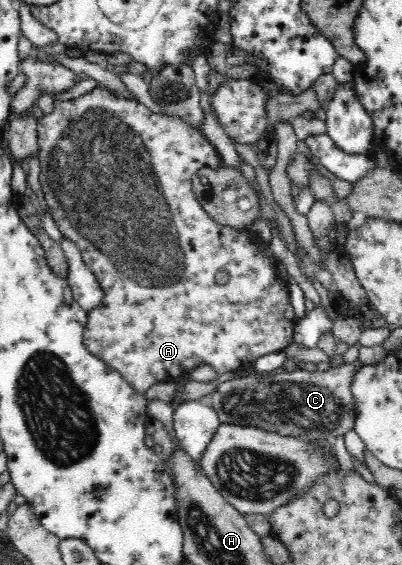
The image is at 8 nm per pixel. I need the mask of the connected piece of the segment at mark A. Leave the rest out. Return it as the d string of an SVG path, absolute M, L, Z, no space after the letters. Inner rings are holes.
M94 90L79 98L55 102L55 107L50 114L42 115L37 126L37 142L39 145L38 157L40 157L41 170L39 174L41 190L43 191L47 206L53 215L61 233L70 238L81 252L82 260L96 277L103 295L100 304L89 311L86 326L84 328L84 344L96 358L103 360L108 366L117 370L126 379L134 391L143 394L158 382L181 382L197 366L207 364L212 366L219 374L230 370L241 370L252 367L260 356L283 351L286 346L294 341L294 329L297 323L294 306L290 303L290 291L279 270L275 267L276 258L268 247L268 244L258 239L256 233L250 229L238 229L232 226L224 226L216 222L194 200L195 188L193 184L194 174L200 172L200 168L220 170L224 166L218 150L207 140L197 128L176 115L154 113L135 99L128 101L122 97L114 97L108 90ZM164 180L176 180L180 182L180 202L188 208L196 208L196 240L186 240L184 244L178 240L178 232L172 224L172 214L168 212L170 204L164 192ZM218 271L226 271L229 280L226 284L219 285L215 281Z

